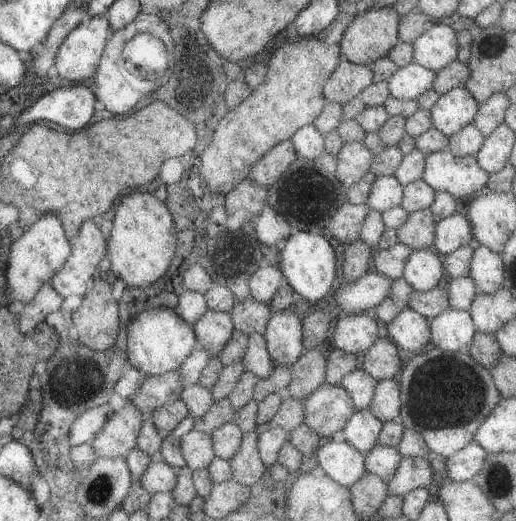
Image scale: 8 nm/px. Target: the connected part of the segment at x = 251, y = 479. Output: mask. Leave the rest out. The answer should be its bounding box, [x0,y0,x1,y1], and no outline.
[228,430,266,488]

